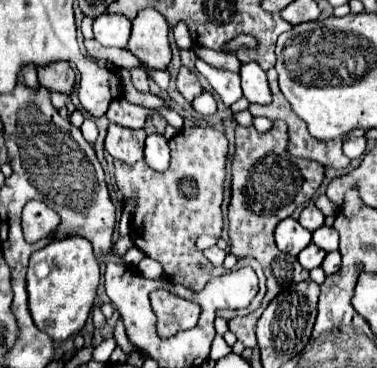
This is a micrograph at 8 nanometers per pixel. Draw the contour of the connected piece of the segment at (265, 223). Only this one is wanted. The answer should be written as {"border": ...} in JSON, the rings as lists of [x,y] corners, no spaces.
{"border":[[[273,121],[273,127],[267,133],[255,131],[255,127],[237,127],[235,129],[235,155],[231,161],[231,201],[229,201],[229,247],[231,253],[241,257],[253,257],[261,263],[267,277],[267,293],[261,301],[261,307],[245,319],[231,319],[229,331],[249,349],[257,345],[255,325],[261,313],[267,309],[269,301],[281,293],[287,285],[301,283],[309,279],[297,257],[291,257],[277,249],[273,231],[277,223],[289,217],[299,205],[307,203],[323,181],[323,165],[313,159],[293,157],[287,151],[289,135],[285,121]]]}

